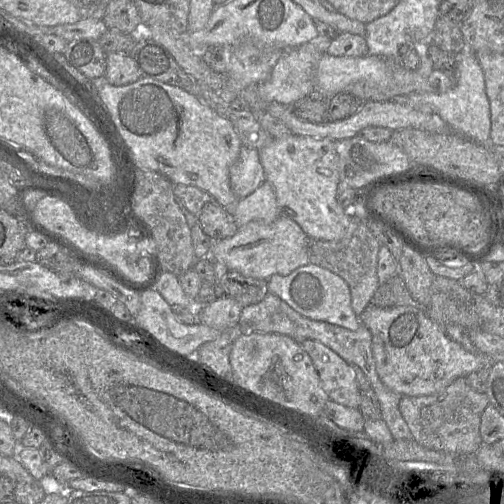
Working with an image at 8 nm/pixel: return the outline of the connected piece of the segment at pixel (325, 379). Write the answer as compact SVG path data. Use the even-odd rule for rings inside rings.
M307 339L301 345L312 359L329 399L346 407L359 408L360 391L353 366L317 340Z

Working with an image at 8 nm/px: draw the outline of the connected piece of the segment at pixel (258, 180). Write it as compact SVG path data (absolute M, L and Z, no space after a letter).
M242 146L237 161L231 166L230 185L235 195L242 199L266 181L259 159L259 150Z

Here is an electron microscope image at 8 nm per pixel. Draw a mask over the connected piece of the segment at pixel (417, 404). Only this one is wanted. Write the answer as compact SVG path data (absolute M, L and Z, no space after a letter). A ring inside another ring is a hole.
M460 377L443 391L433 395L401 396L399 410L413 439L420 445L450 455L475 455L483 445L480 423L482 413L488 405L486 393L474 390L466 377Z

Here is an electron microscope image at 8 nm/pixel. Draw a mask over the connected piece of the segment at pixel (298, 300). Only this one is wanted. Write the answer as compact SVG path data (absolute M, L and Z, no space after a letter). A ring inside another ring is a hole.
M309 263L287 276L272 275L267 285L269 293L278 296L304 317L353 331L361 326L359 316L352 309L349 285L343 278L325 268Z

